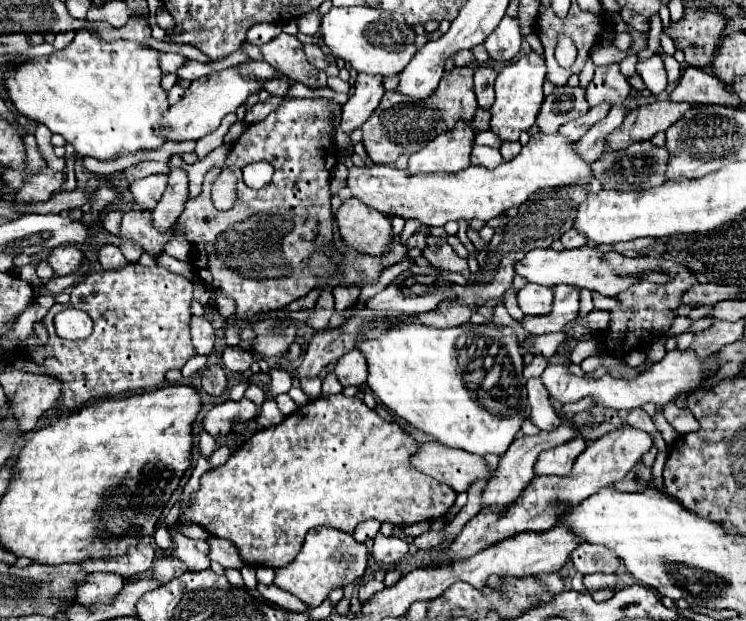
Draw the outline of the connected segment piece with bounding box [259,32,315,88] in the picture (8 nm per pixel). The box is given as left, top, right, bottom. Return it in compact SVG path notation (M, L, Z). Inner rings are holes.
M281 32L279 36L275 36L273 40L269 40L267 44L259 46L263 58L271 64L277 66L277 70L281 70L285 76L309 86L313 86L313 68L307 62L305 54L303 54L303 44L291 36Z

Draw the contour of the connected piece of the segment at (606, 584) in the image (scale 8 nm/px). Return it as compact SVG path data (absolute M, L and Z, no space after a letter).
M587 574L583 578L583 584L589 592L603 590L603 588L613 588L617 584L617 574Z

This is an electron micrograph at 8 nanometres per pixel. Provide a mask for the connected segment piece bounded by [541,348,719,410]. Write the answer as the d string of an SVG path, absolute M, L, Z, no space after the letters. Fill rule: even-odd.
M687 348L687 350L673 350L667 352L665 358L657 364L653 364L649 370L641 372L637 378L633 380L617 380L609 374L601 376L601 378L591 378L591 376L581 376L577 378L575 374L569 372L567 366L563 364L547 364L547 368L541 374L541 382L547 388L549 396L561 404L567 402L579 402L583 398L593 398L597 406L605 406L605 408L615 408L615 410L629 410L629 408L641 408L643 404L651 402L655 406L663 406L667 402L671 402L677 394L685 392L685 390L695 390L701 382L705 382L707 378L715 376L719 370L719 362L717 362L717 352L709 354L707 358L699 358L695 350Z

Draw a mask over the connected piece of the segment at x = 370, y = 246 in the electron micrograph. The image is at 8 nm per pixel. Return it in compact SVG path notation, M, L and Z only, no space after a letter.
M359 198L345 200L335 216L339 232L353 248L361 248L367 254L383 254L393 240L391 222L385 214L377 214L371 206L365 206Z

